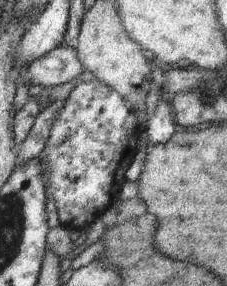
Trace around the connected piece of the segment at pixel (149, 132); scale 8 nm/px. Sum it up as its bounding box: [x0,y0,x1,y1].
[137,97,175,150]

